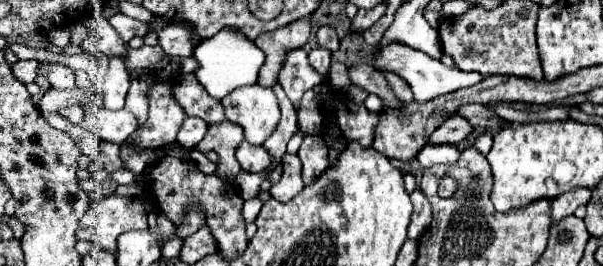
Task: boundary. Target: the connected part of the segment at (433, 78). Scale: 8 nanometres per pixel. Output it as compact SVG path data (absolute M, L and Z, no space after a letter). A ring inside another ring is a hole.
M388 43L384 47L378 47L372 55L374 55L374 65L380 71L396 73L410 85L416 101L430 101L438 95L444 95L444 93L450 93L450 91L456 91L456 89L462 89L462 87L476 85L482 79L482 75L478 75L476 71L466 73L466 71L460 71L456 67L446 67L444 63L432 59L430 55L426 55L418 49L406 47L404 43Z

